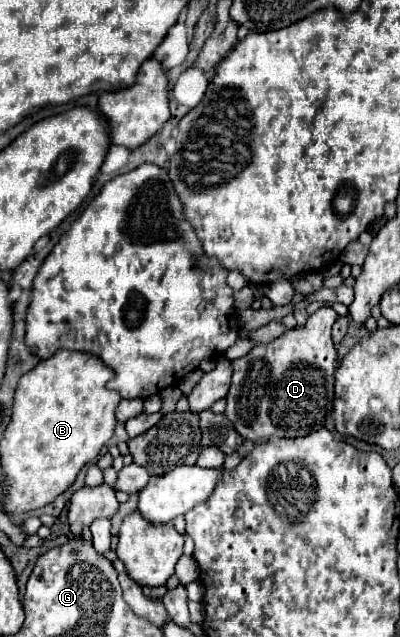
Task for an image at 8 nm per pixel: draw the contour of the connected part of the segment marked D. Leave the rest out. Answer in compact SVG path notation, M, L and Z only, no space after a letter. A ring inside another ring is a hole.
M321 307L305 327L285 331L273 343L255 345L245 357L233 361L233 383L227 393L225 415L243 439L263 437L299 437L319 429L333 431L333 383L337 349L331 339L331 327L337 313Z

